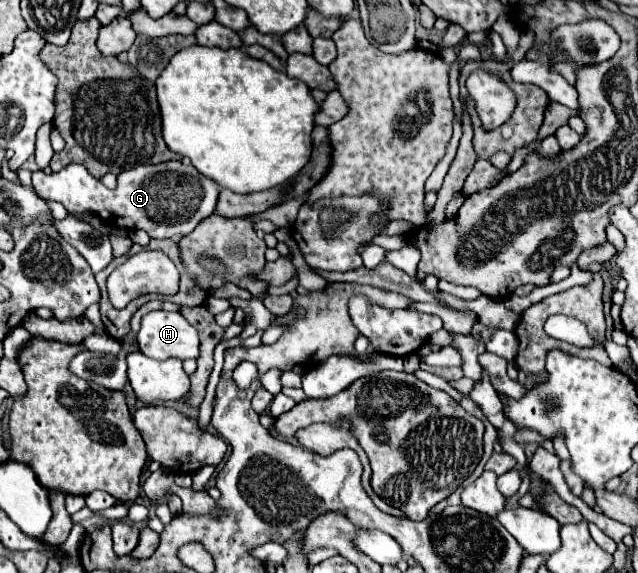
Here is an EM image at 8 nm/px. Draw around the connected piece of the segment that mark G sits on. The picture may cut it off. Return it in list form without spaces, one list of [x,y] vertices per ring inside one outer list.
[[[168,161],[168,163],[158,163],[158,165],[138,165],[128,171],[122,171],[118,175],[118,187],[114,191],[106,189],[96,177],[92,177],[84,165],[68,165],[62,171],[50,173],[50,175],[44,171],[34,171],[32,185],[40,197],[60,201],[68,213],[90,211],[108,225],[122,225],[126,229],[144,229],[154,239],[180,239],[180,237],[188,235],[204,217],[214,213],[216,199],[220,193],[220,187],[212,179],[204,177],[196,167],[184,165],[182,161]]]

